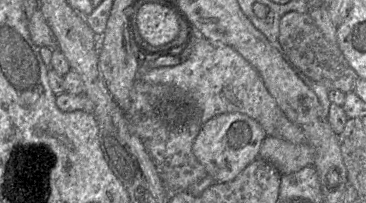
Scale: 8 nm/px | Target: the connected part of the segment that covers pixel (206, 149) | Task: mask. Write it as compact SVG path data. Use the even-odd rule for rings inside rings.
M237 112L224 113L202 125L193 142L192 152L216 183L229 182L259 158L260 146L265 137L262 126L251 117Z

